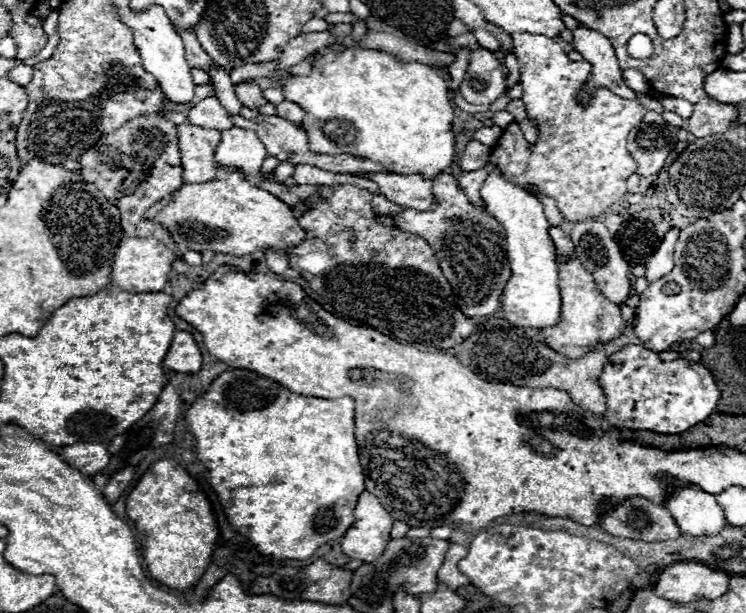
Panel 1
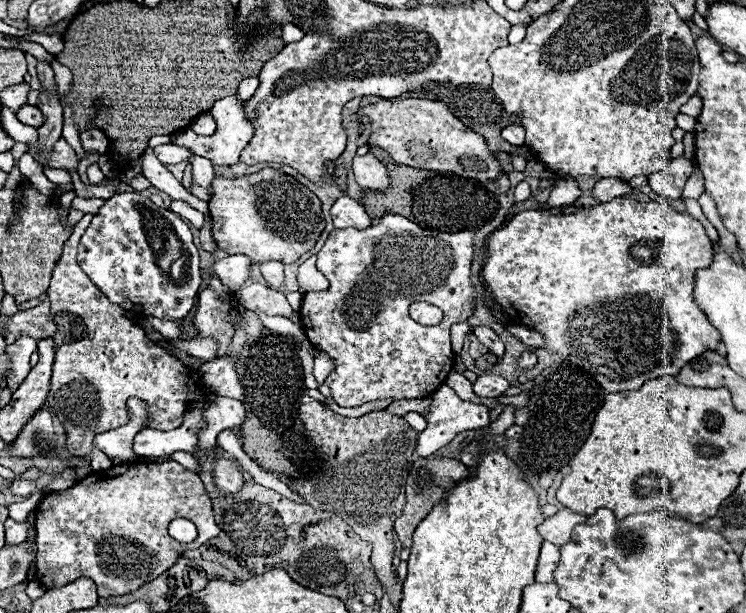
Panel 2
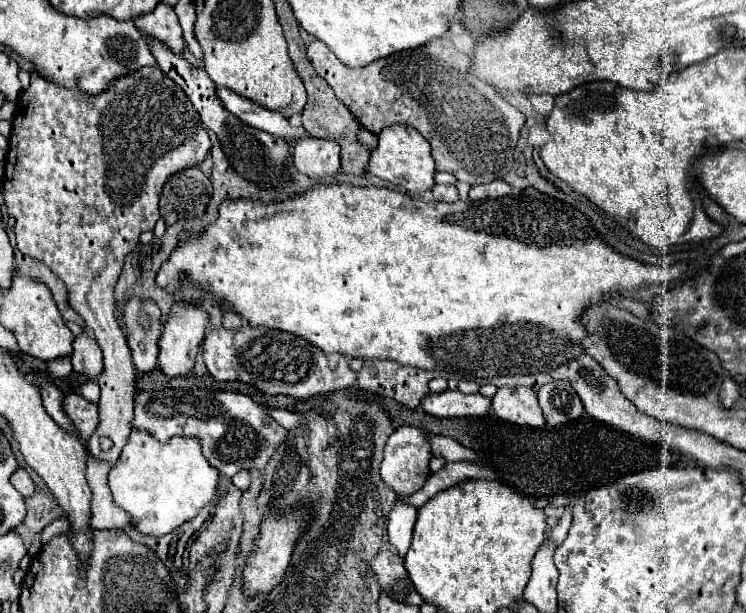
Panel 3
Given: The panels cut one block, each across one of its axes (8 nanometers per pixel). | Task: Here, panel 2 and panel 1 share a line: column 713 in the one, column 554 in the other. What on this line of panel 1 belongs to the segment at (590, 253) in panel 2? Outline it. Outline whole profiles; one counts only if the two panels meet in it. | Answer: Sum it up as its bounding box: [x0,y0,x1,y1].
[540,254,624,358]

